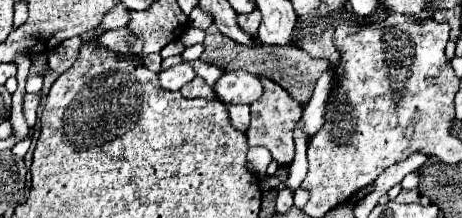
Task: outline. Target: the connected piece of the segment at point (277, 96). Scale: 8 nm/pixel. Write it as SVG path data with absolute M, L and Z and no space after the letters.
M260 79L262 85L264 85L264 93L258 101L254 101L250 105L250 111L252 111L252 123L246 131L246 137L248 137L248 145L254 147L254 145L262 145L266 147L270 153L272 153L272 159L278 163L278 165L290 165L292 159L294 159L294 139L292 139L292 129L294 125L298 123L300 115L302 115L302 107L274 81L270 79Z

